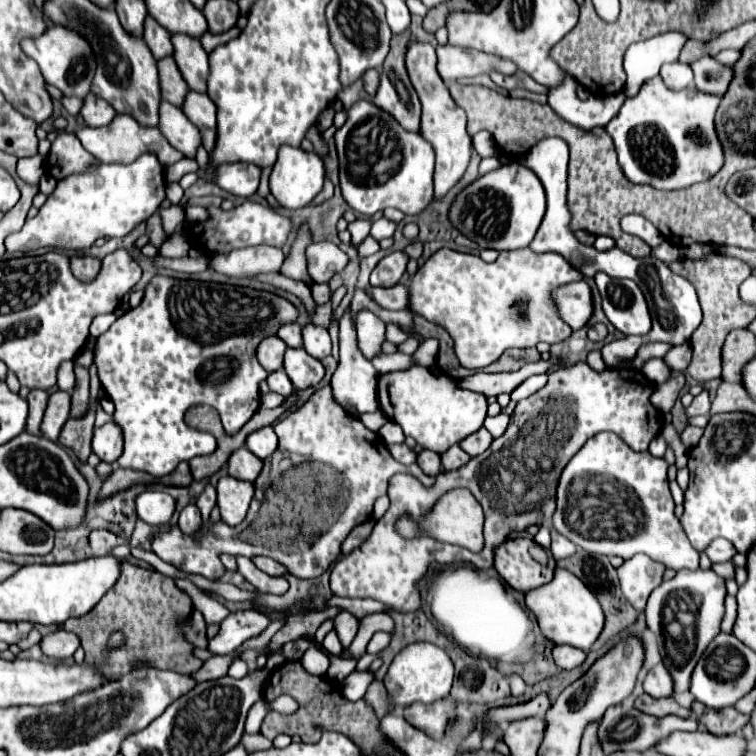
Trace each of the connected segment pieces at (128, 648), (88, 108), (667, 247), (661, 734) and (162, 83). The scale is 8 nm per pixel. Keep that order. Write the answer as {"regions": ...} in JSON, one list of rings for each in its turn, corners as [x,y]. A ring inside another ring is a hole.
{"regions":[[[[123,561],[119,583],[115,583],[115,587],[103,595],[103,601],[99,601],[87,615],[81,615],[79,619],[67,619],[65,629],[73,631],[83,641],[85,663],[97,663],[103,659],[103,651],[107,651],[107,639],[115,631],[123,631],[123,635],[127,635],[127,643],[119,647],[119,651],[115,651],[115,655],[111,655],[107,661],[107,673],[111,679],[131,671],[131,663],[135,661],[153,663],[157,669],[193,673],[203,665],[203,661],[193,657],[193,645],[187,643],[175,627],[175,621],[187,617],[191,611],[191,597],[181,591],[173,579]]],[[[91,93],[85,97],[85,103],[81,107],[81,115],[85,119],[85,123],[89,127],[103,127],[107,123],[111,123],[111,119],[117,115],[115,109],[103,101],[103,99],[95,99]]],[[[663,241],[663,243],[659,243],[657,247],[651,247],[651,255],[669,265],[669,263],[673,263],[673,261],[683,259],[683,249],[681,249],[681,247],[675,247],[671,241]]],[[[613,705],[605,711],[601,725],[599,725],[599,741],[605,747],[605,753],[613,753],[613,751],[647,751],[651,747],[655,747],[655,743],[667,739],[667,735],[671,735],[673,731],[697,731],[699,723],[695,717],[687,717],[687,719],[679,719],[675,715],[667,715],[663,719],[655,719],[653,715],[643,715],[643,711],[633,709],[633,707],[625,707],[625,705]]],[[[163,57],[157,61],[157,71],[159,71],[159,89],[161,89],[161,97],[169,103],[173,103],[175,107],[181,107],[185,93],[187,93],[187,83],[181,77],[173,57]]]]}

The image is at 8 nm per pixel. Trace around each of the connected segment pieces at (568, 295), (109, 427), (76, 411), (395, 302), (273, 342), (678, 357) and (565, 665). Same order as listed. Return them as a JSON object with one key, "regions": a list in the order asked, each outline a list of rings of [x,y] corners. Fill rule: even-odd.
{"regions":[[[[585,281],[559,287],[553,293],[553,297],[559,307],[561,319],[565,319],[565,323],[571,325],[573,331],[587,325],[587,321],[593,315],[593,295],[591,295],[591,287]]],[[[115,421],[105,423],[103,427],[95,429],[93,453],[97,453],[101,461],[115,463],[117,457],[121,455],[121,451],[123,451],[123,433]]],[[[75,365],[75,387],[71,395],[71,417],[79,419],[89,411],[89,373],[85,367]]],[[[395,285],[395,287],[369,287],[371,299],[381,305],[383,309],[407,309],[409,303],[409,291],[407,285]]],[[[267,337],[263,339],[263,343],[259,343],[259,351],[257,351],[257,359],[261,363],[261,367],[271,373],[283,367],[283,353],[285,353],[287,345],[279,339],[279,337]]],[[[683,343],[683,345],[677,345],[673,347],[667,355],[665,355],[665,361],[667,365],[677,371],[677,373],[683,373],[687,369],[687,365],[691,363],[691,345],[689,343]]],[[[555,645],[553,659],[555,659],[557,667],[561,667],[561,669],[575,669],[585,661],[585,653],[581,649],[575,649],[569,645]]]]}

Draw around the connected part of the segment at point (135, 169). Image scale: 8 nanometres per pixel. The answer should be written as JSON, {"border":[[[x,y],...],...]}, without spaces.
{"border":[[[141,155],[129,165],[101,163],[87,173],[61,179],[37,217],[27,219],[19,233],[5,239],[7,253],[27,253],[41,247],[59,251],[85,251],[97,239],[125,237],[135,225],[147,221],[165,199],[163,165],[155,155]]]}

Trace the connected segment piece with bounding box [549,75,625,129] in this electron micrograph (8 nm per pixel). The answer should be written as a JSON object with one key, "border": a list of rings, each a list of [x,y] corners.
{"border":[[[567,75],[567,79],[559,87],[553,87],[549,91],[549,105],[557,111],[561,119],[585,129],[605,127],[617,115],[625,99],[623,93],[615,93],[605,97],[591,95],[587,101],[581,101],[575,95],[575,87],[577,81],[571,75]]]}

